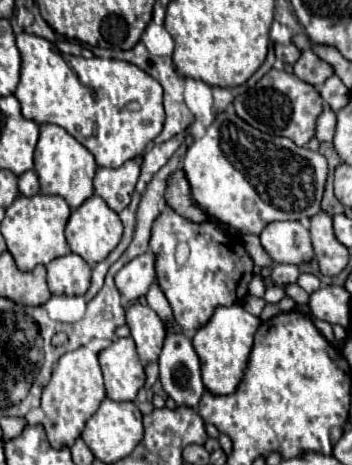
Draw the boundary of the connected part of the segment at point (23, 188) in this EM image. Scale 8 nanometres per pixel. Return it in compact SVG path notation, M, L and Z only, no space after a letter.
M28 170L24 172L20 178L18 178L18 188L20 188L20 194L30 198L34 194L40 192L40 184L38 184L38 176L34 170Z

